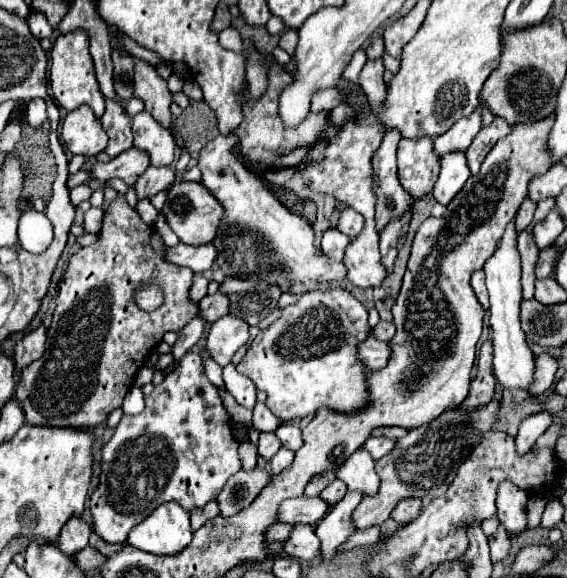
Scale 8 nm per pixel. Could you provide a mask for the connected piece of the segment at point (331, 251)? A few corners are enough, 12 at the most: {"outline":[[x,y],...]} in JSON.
{"outline":[[337,229],[323,233],[321,249],[327,259],[343,261],[345,249],[351,243]]}

